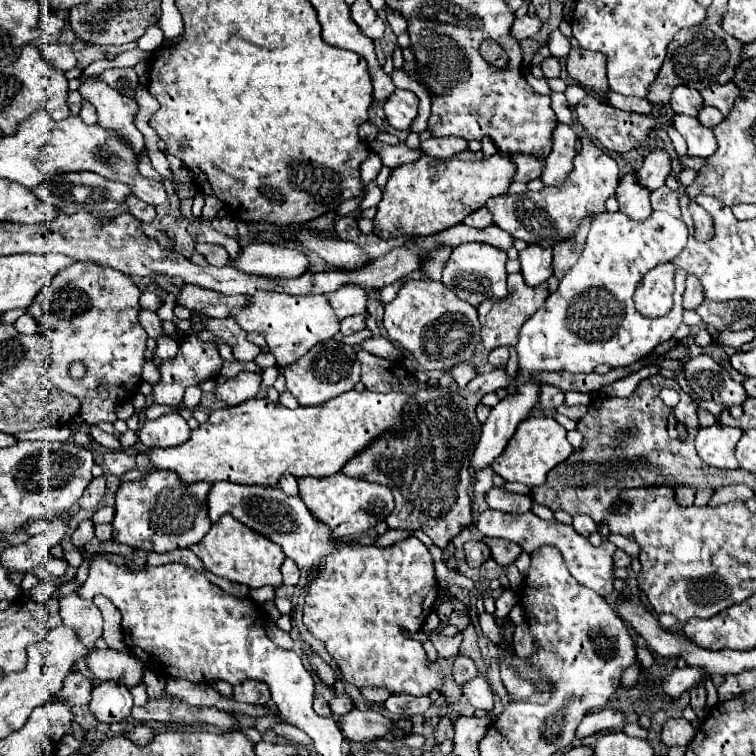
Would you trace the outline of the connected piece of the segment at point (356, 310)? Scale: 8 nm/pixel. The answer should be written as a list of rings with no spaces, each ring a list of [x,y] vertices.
[[[342,284],[336,292],[324,296],[340,320],[366,312],[366,292],[354,284]]]

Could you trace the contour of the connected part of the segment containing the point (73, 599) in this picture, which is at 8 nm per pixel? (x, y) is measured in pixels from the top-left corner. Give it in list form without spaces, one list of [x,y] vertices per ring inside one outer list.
[[[70,592],[60,600],[60,618],[68,628],[76,632],[78,640],[86,644],[86,648],[92,652],[94,642],[102,638],[104,632],[104,620],[98,606],[92,600],[78,598],[78,592]]]

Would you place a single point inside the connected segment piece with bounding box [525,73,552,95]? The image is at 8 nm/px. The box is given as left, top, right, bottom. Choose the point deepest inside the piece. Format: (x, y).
(541, 86)

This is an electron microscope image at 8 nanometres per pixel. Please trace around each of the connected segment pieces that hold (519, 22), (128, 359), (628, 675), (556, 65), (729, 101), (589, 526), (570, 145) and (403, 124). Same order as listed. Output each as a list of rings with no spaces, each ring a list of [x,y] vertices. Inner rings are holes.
[[[526,14],[526,16],[522,16],[522,18],[516,18],[516,20],[514,20],[512,36],[516,36],[518,40],[522,40],[522,38],[532,38],[534,34],[538,34],[538,32],[540,32],[542,24],[544,24],[544,22],[542,22],[542,18],[540,18],[538,14],[534,14],[534,16]]]
[[[74,262],[60,270],[28,306],[28,314],[52,340],[48,378],[58,390],[82,402],[80,416],[88,424],[116,422],[116,408],[130,400],[142,382],[148,336],[140,326],[138,298],[140,290],[130,276],[122,276],[122,272],[110,268],[98,268],[98,264]],[[78,360],[86,364],[86,376],[82,380],[68,376],[68,366]]]
[[[637,663],[628,667],[622,677],[621,677],[621,686],[625,689],[634,687],[638,683],[638,678],[640,675],[640,664]]]
[[[548,56],[542,60],[542,70],[544,70],[544,76],[546,78],[556,78],[560,76],[560,62],[554,58],[554,56]]]
[[[710,84],[708,88],[700,90],[700,94],[702,94],[706,106],[714,106],[714,108],[718,108],[726,116],[732,110],[734,100],[738,98],[740,90],[734,84],[726,84],[726,86]]]
[[[574,516],[574,530],[580,534],[580,536],[584,536],[584,538],[590,538],[594,532],[598,532],[598,524],[592,520],[592,518],[588,518],[588,516]]]
[[[558,122],[558,128],[554,130],[554,148],[550,152],[550,156],[544,160],[544,170],[542,170],[542,182],[544,186],[562,186],[562,182],[568,178],[568,174],[572,172],[572,162],[576,158],[576,148],[574,148],[574,142],[576,142],[576,132],[566,126],[566,124],[560,124]]]
[[[394,90],[384,104],[386,120],[396,130],[408,130],[418,114],[418,96],[410,90]]]

